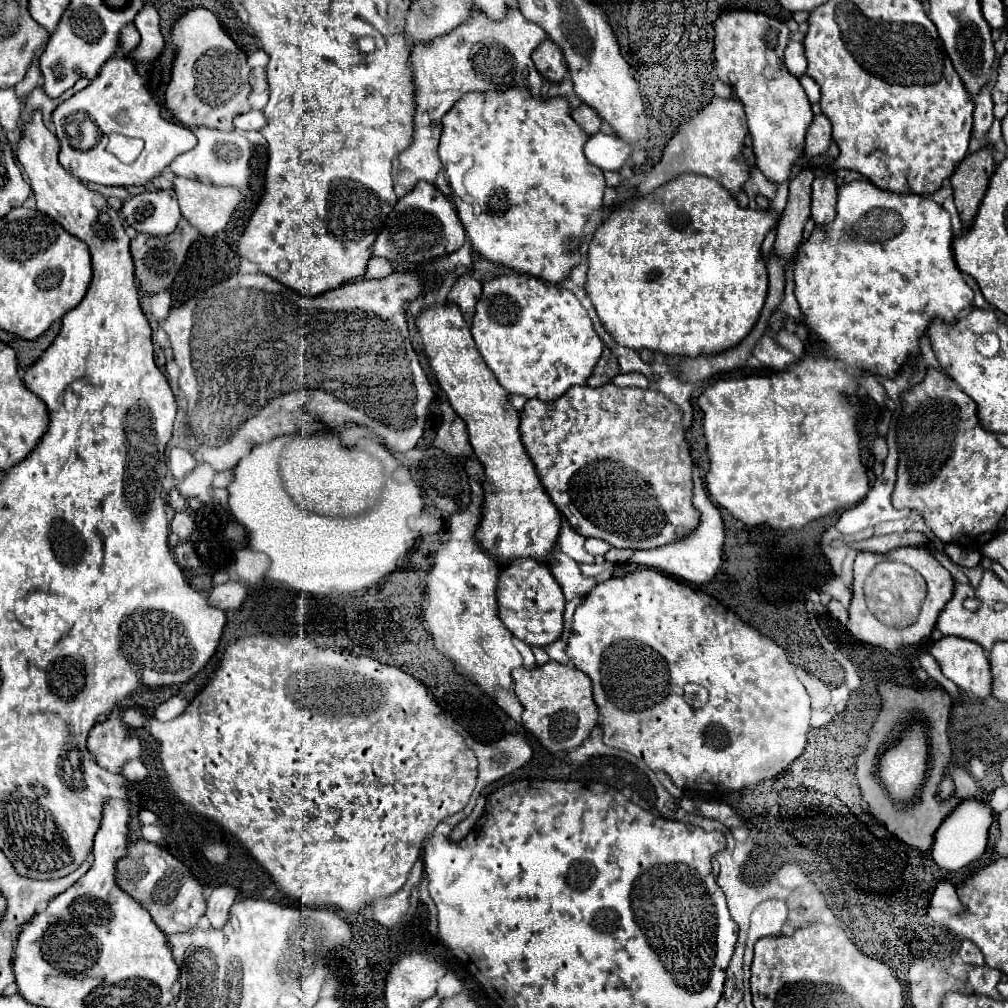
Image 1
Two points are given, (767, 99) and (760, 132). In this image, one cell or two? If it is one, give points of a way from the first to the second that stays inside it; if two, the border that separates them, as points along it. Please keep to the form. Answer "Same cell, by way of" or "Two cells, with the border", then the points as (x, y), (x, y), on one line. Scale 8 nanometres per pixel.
Same cell, by way of (760, 113)

